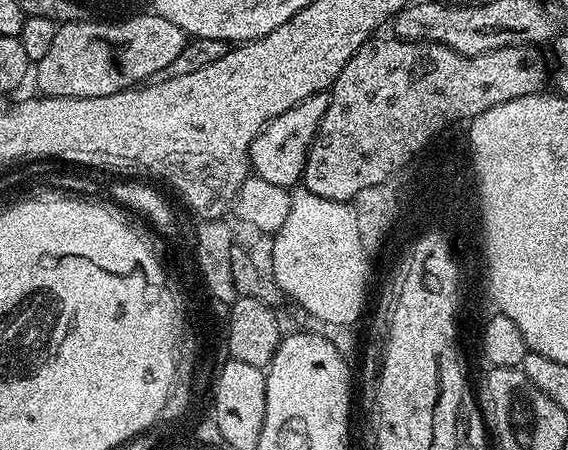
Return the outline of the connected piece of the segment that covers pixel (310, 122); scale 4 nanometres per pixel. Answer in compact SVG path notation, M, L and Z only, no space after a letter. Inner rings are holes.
M328 93L312 94L307 96L307 100L295 104L295 108L287 108L287 112L272 118L261 129L259 136L255 136L249 149L252 173L270 184L286 188L296 187L302 181L307 152L317 134L317 126L323 120L323 112L327 112L328 103Z

